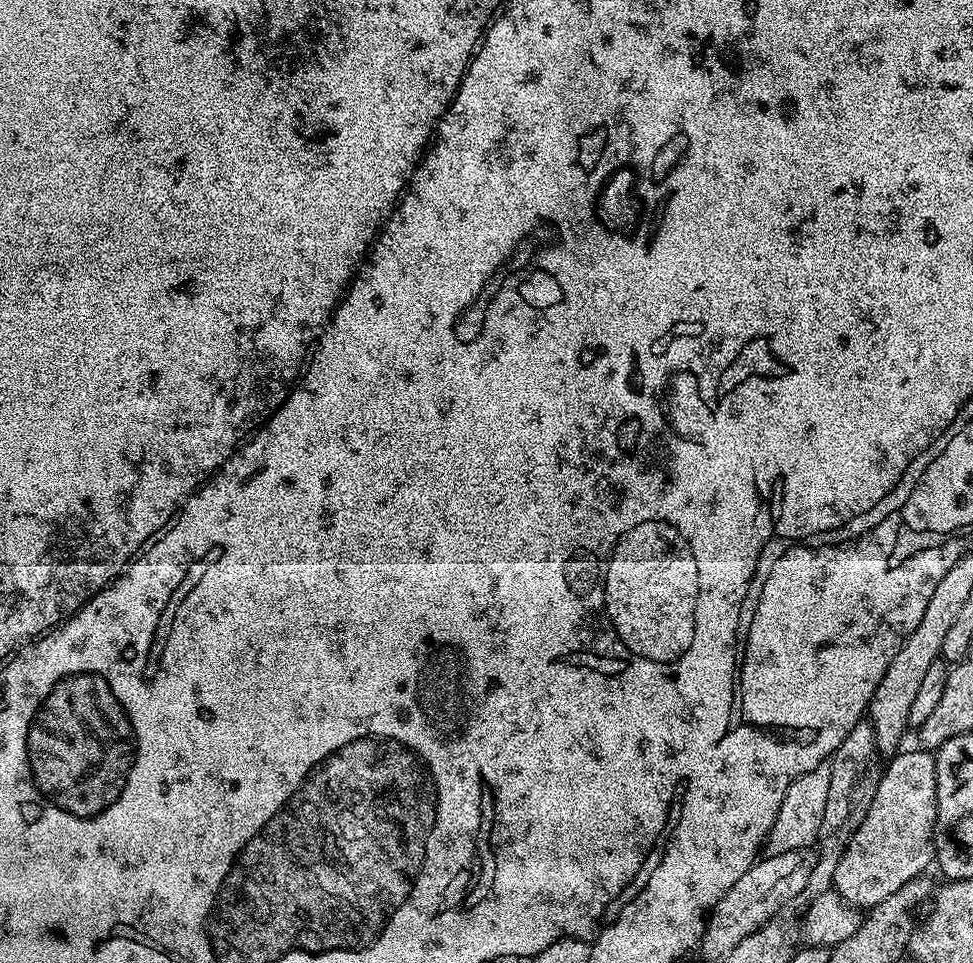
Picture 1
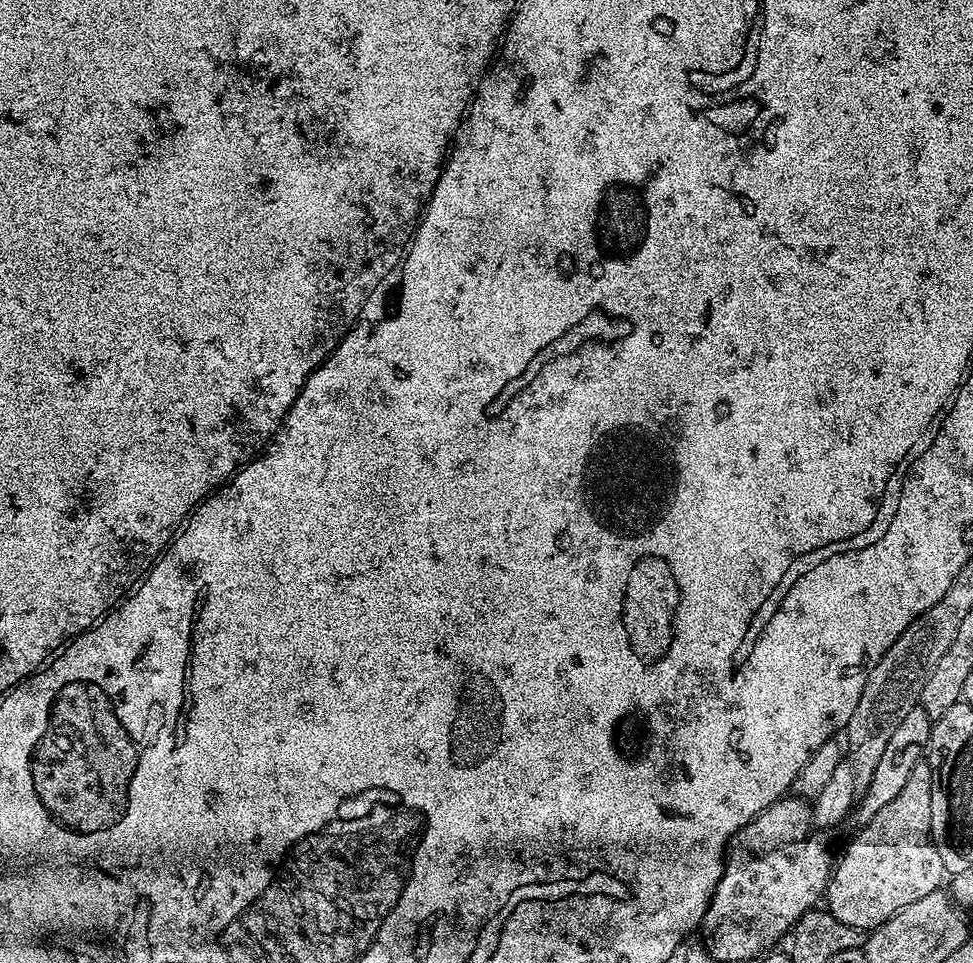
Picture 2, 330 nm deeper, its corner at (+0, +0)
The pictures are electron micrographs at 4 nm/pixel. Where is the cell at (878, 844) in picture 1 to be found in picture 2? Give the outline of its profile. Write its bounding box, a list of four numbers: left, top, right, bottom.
[826,762,946,930]

